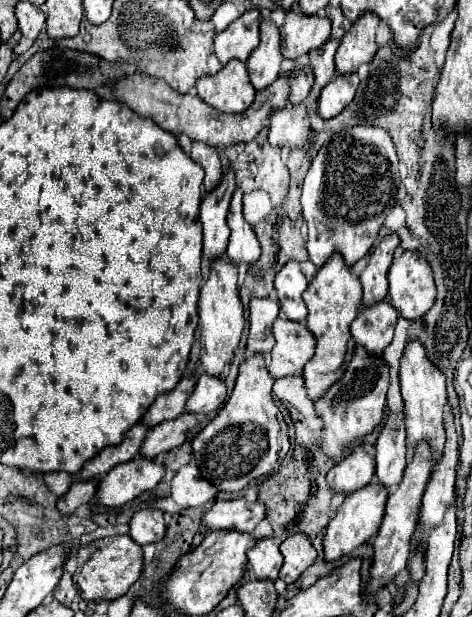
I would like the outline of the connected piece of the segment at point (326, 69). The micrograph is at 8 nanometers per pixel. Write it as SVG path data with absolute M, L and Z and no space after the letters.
M328 40L322 48L316 48L316 50L308 52L310 66L312 66L312 72L314 72L314 86L312 86L310 96L306 98L310 114L316 114L316 104L318 104L320 90L336 76L336 70L334 70L336 48L338 48L338 40Z

